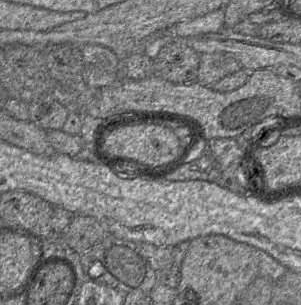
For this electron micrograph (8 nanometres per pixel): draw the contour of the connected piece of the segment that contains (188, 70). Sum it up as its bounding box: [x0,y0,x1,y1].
[152,37,200,84]

